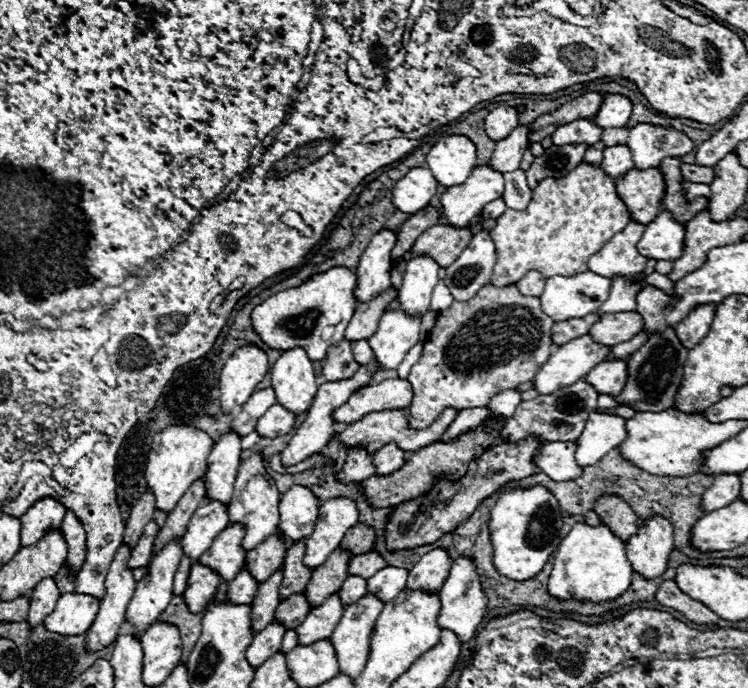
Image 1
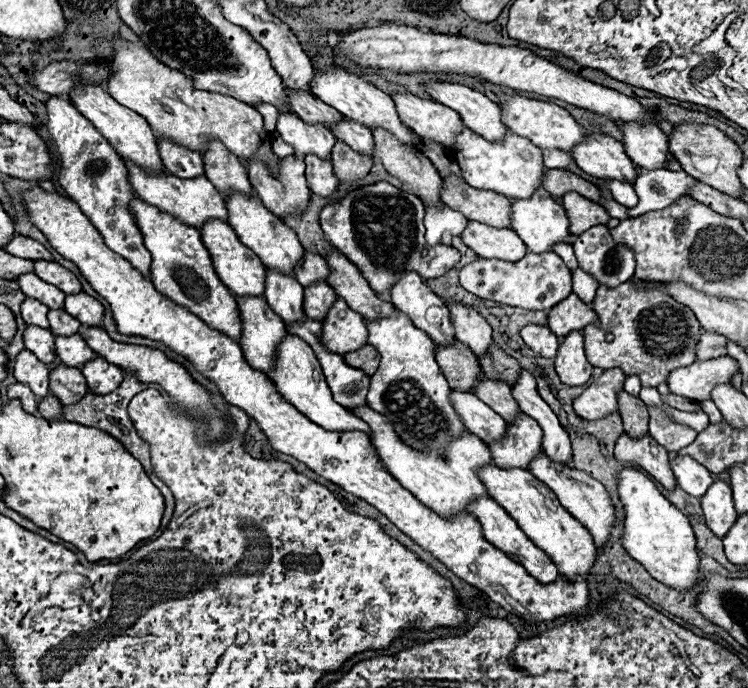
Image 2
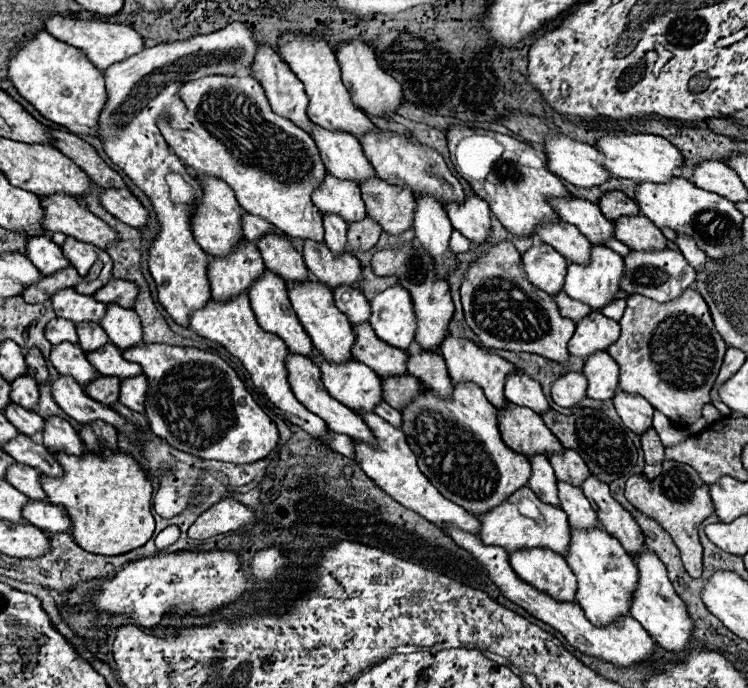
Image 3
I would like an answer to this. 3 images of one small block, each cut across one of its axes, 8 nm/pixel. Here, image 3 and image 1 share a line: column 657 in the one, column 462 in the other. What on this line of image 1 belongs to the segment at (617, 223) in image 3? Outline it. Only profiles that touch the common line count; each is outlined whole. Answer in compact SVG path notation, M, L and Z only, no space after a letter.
M434 226L426 230L418 242L414 244L412 254L430 254L442 268L450 266L460 252L468 246L472 240L472 230L468 226L464 228L454 228L454 226Z

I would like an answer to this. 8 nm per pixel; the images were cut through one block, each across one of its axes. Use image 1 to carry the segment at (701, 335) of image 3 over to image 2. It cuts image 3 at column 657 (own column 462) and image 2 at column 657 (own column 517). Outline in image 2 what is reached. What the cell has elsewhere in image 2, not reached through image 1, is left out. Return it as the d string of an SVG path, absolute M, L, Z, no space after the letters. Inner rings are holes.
M634 282L622 284L622 288L598 288L596 300L590 306L600 316L602 324L600 328L592 324L582 330L586 340L586 356L592 366L604 370L620 368L626 376L638 376L642 380L642 388L656 388L668 380L672 370L696 362L696 344L702 326L688 306L676 302L664 290L642 288ZM606 332L612 334L612 340L606 338Z

